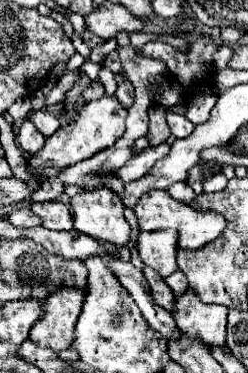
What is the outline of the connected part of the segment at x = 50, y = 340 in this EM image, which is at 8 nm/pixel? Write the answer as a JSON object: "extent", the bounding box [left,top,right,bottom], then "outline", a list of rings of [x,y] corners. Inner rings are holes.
{"extent":[30,289,84,351],"outline":[[[58,289],[42,301],[42,319],[30,329],[30,341],[62,351],[74,339],[74,325],[84,301],[82,289]]]}

